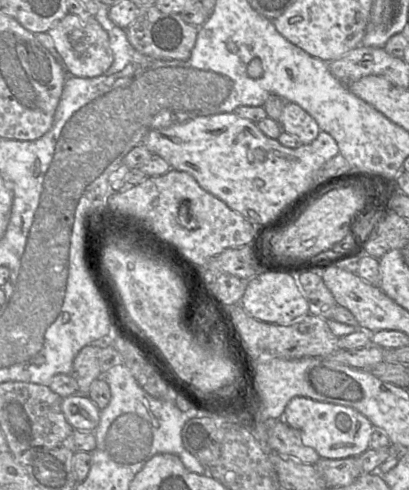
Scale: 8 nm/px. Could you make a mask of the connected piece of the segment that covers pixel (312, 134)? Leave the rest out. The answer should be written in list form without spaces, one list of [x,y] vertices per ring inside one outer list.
[[[292,102],[285,104],[279,124],[282,131],[294,135],[302,144],[312,143],[320,132],[316,120],[299,105]]]

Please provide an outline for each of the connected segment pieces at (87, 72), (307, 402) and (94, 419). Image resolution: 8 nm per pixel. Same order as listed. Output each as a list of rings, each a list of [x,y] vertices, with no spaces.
[[[68,12],[47,33],[62,57],[67,76],[97,77],[105,73],[113,62],[108,34],[93,16],[80,18]]]
[[[296,396],[286,405],[283,416],[284,421],[299,433],[302,443],[314,449],[320,458],[358,457],[370,447],[373,426],[364,415],[351,407]]]
[[[76,393],[63,397],[61,409],[75,430],[94,432],[99,424],[101,410],[88,395]]]

